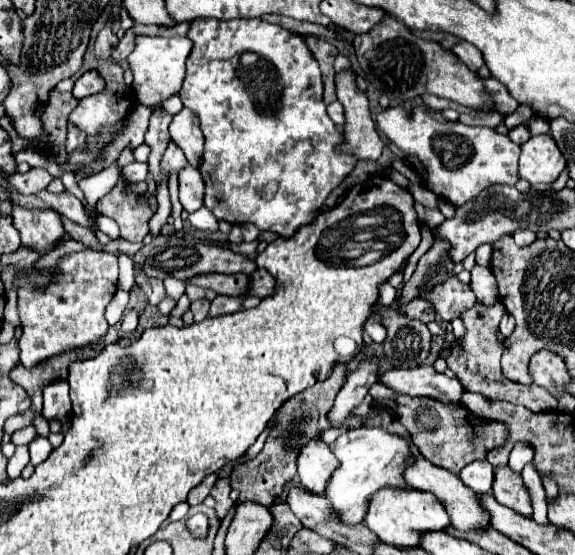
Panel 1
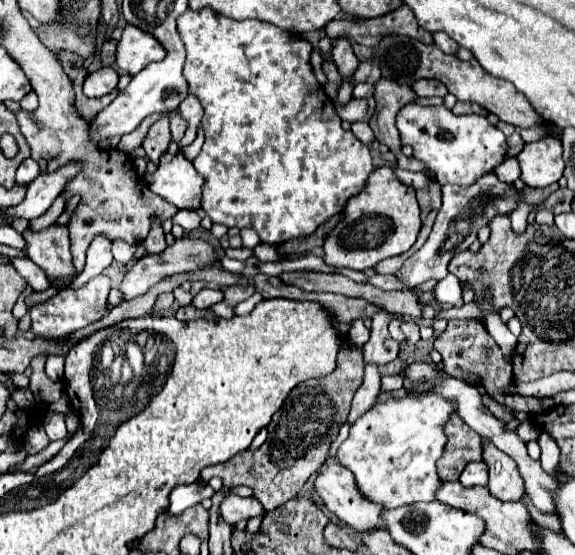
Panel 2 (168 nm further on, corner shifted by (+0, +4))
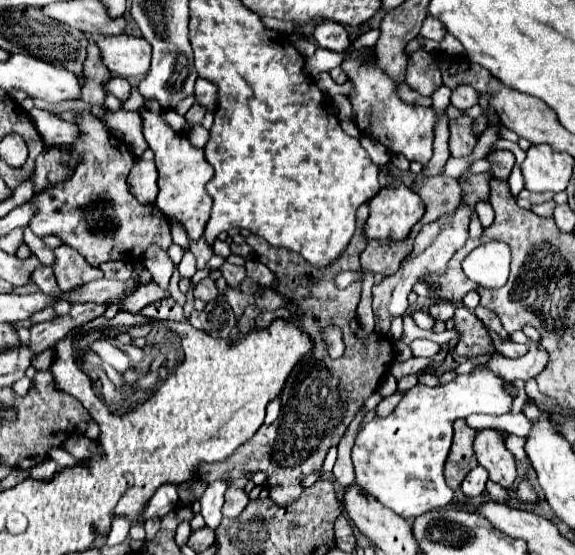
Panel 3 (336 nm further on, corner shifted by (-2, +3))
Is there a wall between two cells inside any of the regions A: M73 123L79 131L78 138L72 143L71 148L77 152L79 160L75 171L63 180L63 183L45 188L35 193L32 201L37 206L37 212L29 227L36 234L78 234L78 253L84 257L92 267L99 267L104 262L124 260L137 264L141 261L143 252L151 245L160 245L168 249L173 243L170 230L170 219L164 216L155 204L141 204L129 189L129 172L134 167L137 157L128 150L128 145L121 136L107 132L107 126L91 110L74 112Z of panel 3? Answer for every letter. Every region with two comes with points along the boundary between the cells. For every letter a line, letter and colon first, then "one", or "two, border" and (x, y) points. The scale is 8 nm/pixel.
A: one

